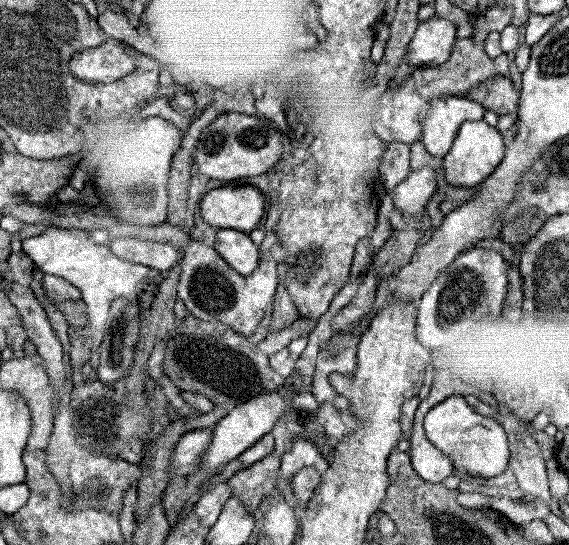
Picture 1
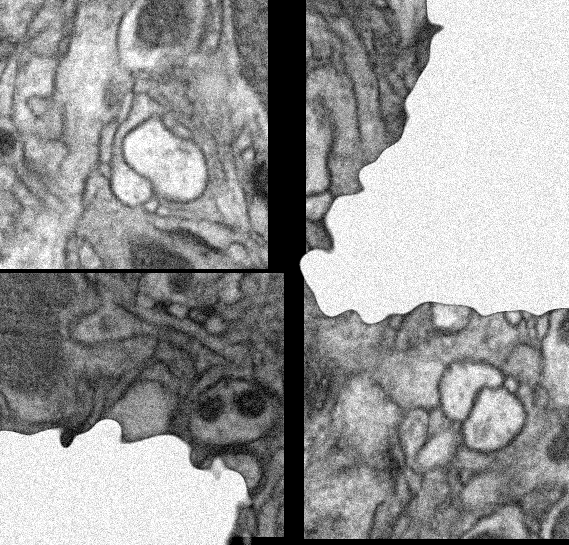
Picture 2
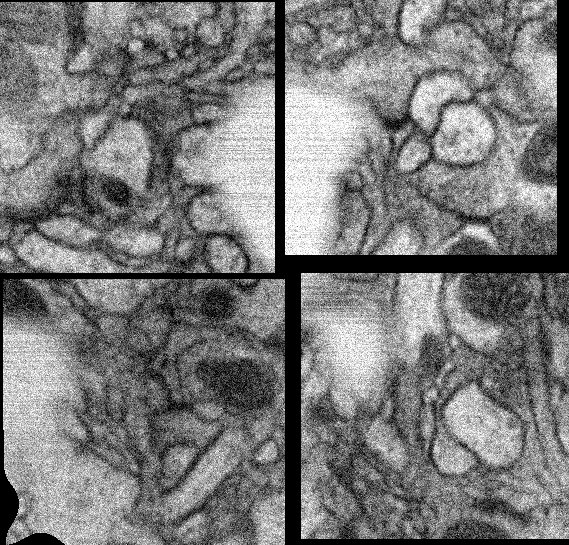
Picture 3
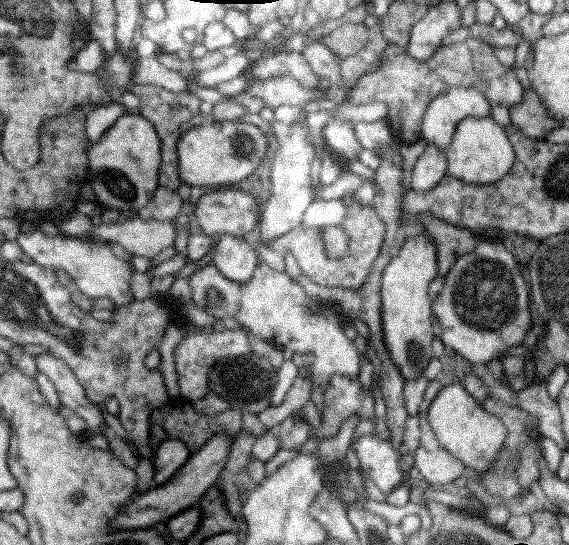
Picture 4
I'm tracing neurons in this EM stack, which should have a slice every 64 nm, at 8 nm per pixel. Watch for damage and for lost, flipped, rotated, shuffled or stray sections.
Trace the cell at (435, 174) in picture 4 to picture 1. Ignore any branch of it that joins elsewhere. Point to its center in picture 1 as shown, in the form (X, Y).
(411, 198)

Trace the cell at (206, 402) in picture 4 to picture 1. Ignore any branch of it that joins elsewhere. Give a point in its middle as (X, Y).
(202, 404)

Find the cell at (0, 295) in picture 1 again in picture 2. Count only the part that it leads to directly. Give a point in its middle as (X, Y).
(311, 25)

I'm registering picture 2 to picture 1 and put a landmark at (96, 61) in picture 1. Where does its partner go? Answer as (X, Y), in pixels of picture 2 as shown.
(95, 325)

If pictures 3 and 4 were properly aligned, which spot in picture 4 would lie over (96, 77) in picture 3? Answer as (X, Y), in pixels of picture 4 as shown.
(106, 75)

